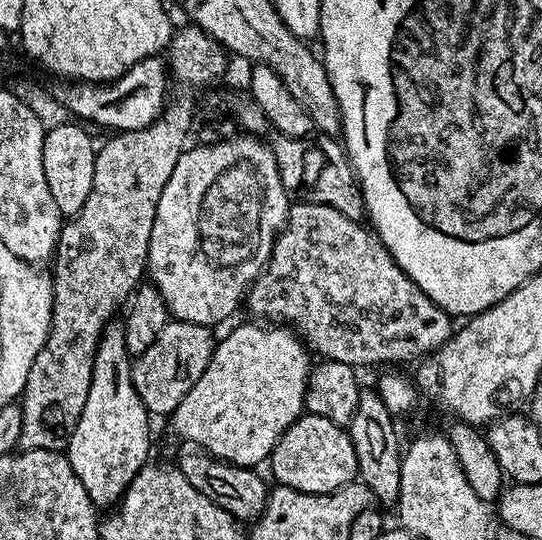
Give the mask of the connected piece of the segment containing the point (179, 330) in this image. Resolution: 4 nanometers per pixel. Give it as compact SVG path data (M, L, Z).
M169 319L168 324L158 334L158 342L150 346L141 356L132 361L132 381L140 401L153 417L164 416L175 412L177 406L190 394L194 382L202 378L206 366L218 343L212 337L213 329L206 324L191 324L185 320Z

